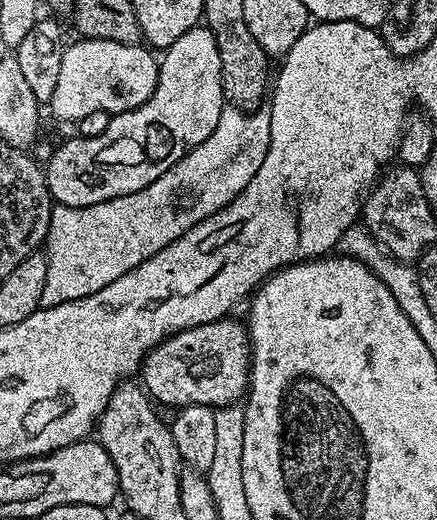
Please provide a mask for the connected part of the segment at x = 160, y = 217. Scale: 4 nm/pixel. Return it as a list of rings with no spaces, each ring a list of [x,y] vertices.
[[[226,106],[218,118],[218,126],[214,126],[214,134],[206,138],[194,150],[190,150],[162,178],[150,182],[142,190],[134,194],[126,194],[118,198],[110,198],[106,202],[98,202],[85,208],[71,208],[65,204],[56,204],[52,209],[48,237],[44,239],[42,251],[48,259],[46,270],[46,286],[42,289],[40,307],[58,306],[62,302],[74,302],[78,298],[86,298],[102,286],[110,286],[114,278],[122,278],[122,274],[132,272],[143,260],[149,260],[158,250],[162,250],[174,238],[186,234],[198,222],[210,220],[218,210],[222,210],[236,196],[238,186],[250,182],[253,172],[262,166],[262,158],[266,158],[270,146],[270,114],[267,110],[243,112],[240,108]]]

